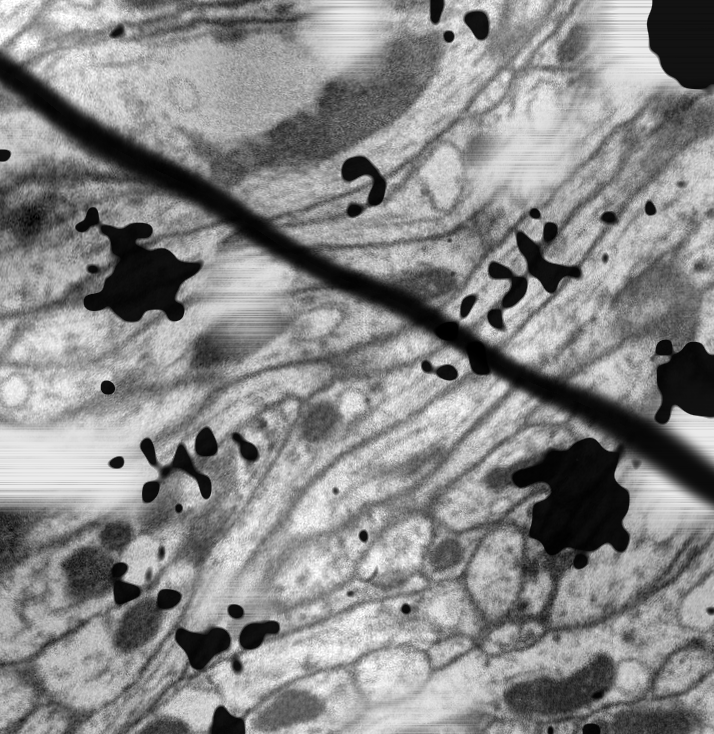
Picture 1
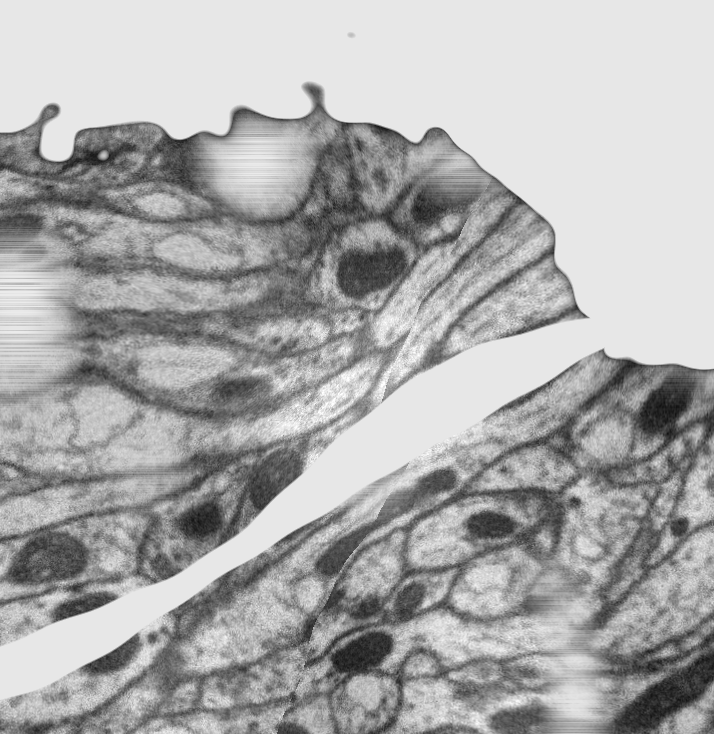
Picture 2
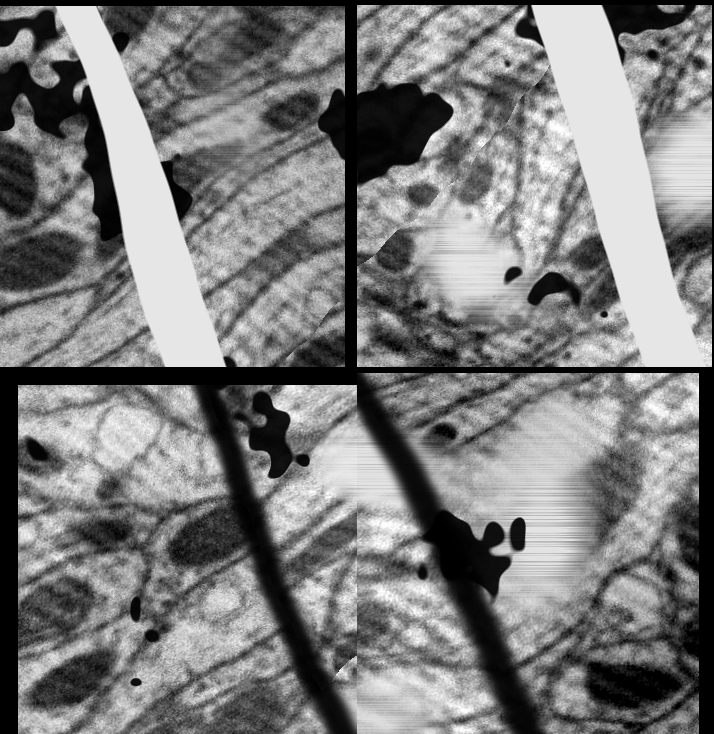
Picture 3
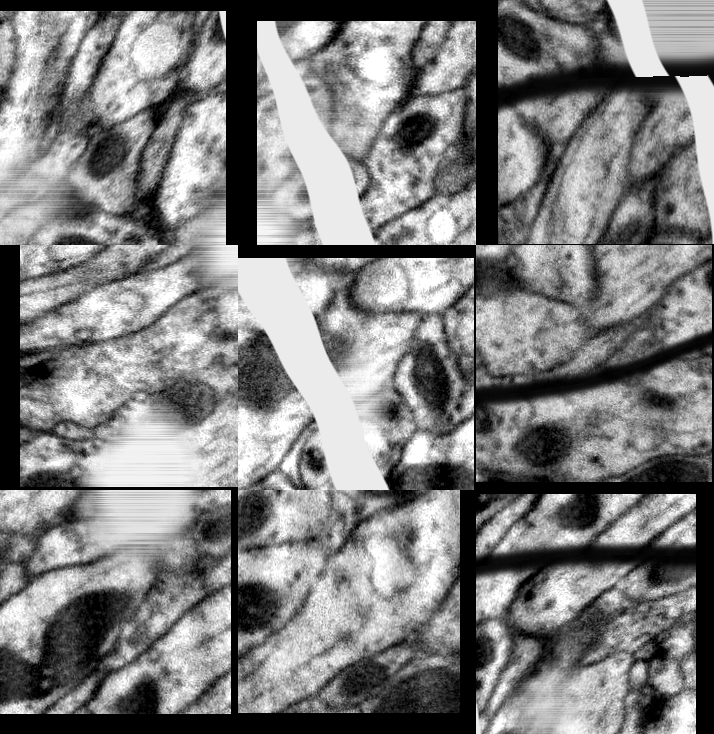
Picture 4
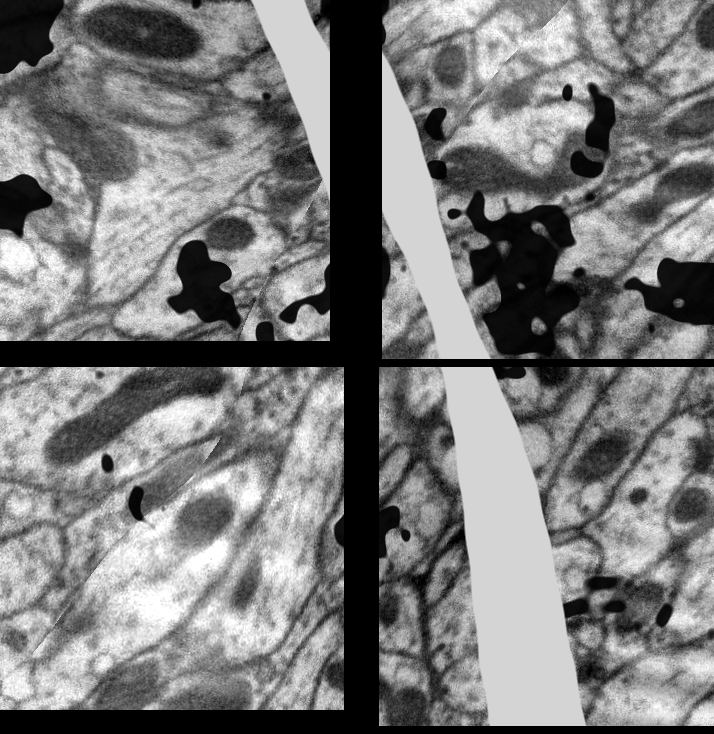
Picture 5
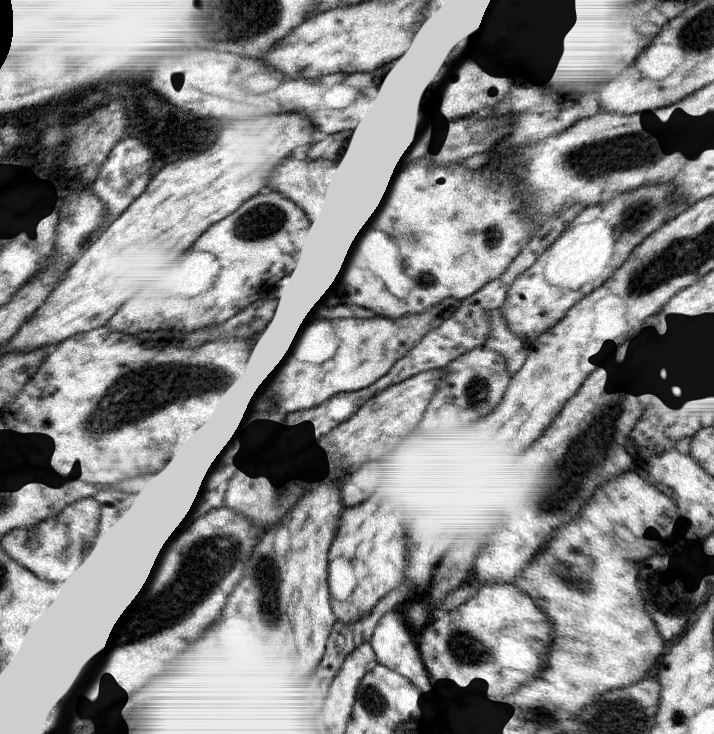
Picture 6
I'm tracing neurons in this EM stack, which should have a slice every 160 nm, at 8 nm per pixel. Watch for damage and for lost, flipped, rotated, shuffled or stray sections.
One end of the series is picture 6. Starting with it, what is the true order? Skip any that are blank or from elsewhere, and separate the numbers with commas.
6, 5, 4, 3, 2, 1

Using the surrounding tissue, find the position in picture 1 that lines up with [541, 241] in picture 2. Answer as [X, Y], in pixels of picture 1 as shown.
[526, 307]

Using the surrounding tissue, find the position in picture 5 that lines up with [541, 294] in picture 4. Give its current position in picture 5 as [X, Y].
[65, 261]

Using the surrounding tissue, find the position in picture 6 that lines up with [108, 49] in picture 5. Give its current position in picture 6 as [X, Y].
[218, 40]

